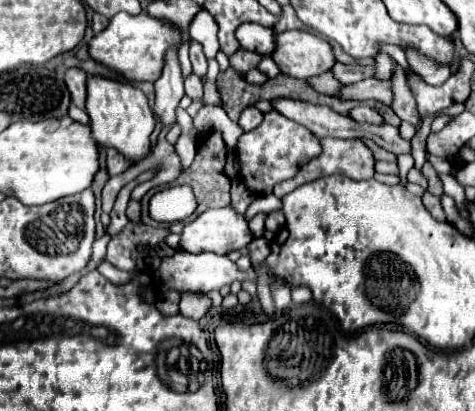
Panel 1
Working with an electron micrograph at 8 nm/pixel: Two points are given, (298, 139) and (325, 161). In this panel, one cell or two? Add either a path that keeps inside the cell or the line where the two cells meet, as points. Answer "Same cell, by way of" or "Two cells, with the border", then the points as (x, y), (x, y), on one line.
Two cells, with the border (272, 193), (277, 183), (295, 177), (299, 169), (309, 162), (309, 159), (319, 155), (321, 152), (320, 140)

